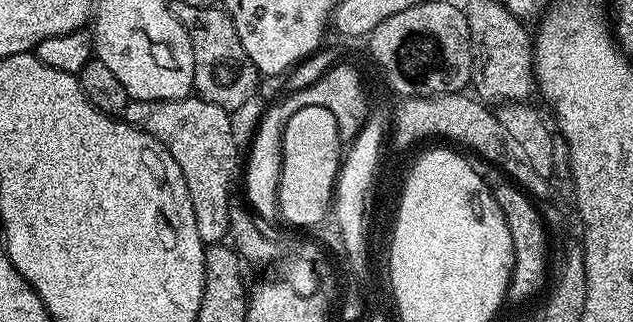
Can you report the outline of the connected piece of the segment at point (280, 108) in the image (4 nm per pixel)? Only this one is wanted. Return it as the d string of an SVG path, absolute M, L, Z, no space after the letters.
M343 62L336 63L317 82L305 86L296 92L287 92L284 100L279 100L263 116L259 129L255 132L255 141L251 144L251 153L245 156L245 172L247 168L247 200L250 211L256 217L264 216L265 219L276 219L277 216L277 193L279 190L279 169L281 164L281 137L283 125L297 110L305 106L325 106L329 114L337 122L337 134L339 143L343 146L350 146L358 132L367 121L369 101L363 93L363 80L355 68Z

